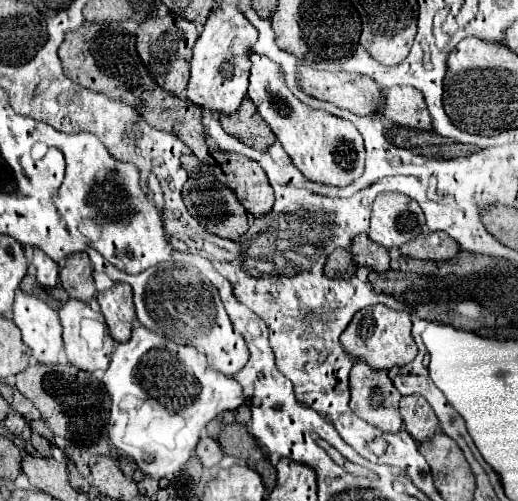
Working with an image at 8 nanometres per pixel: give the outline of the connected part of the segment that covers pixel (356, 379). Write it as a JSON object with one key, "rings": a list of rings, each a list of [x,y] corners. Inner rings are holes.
{"rings":[[[357,359],[349,373],[349,389],[351,389],[351,409],[361,419],[365,419],[367,423],[371,423],[383,431],[399,431],[401,429],[401,425],[403,425],[401,415],[399,415],[401,393],[389,379],[387,371],[373,371],[367,363],[361,363],[361,359]]]}

